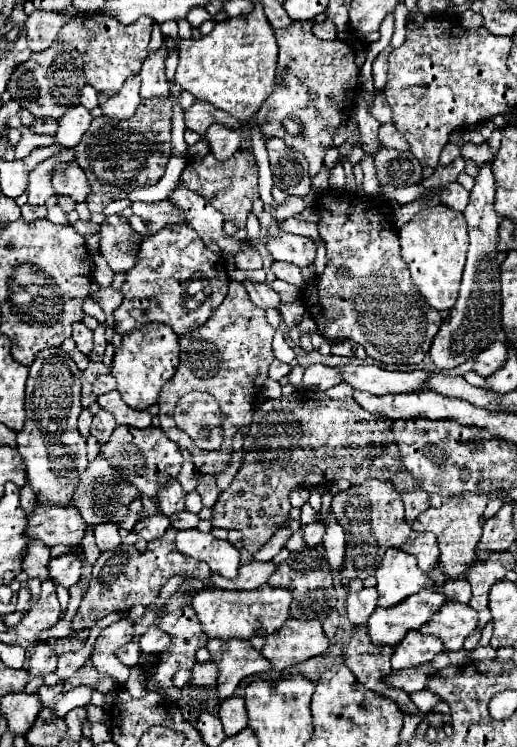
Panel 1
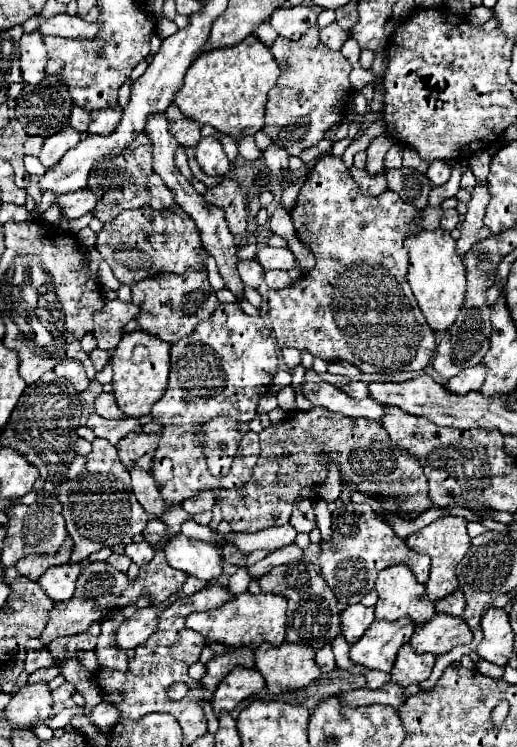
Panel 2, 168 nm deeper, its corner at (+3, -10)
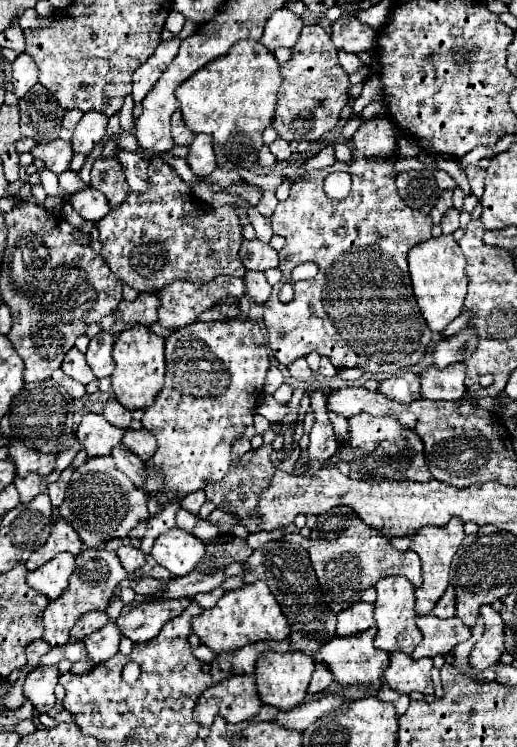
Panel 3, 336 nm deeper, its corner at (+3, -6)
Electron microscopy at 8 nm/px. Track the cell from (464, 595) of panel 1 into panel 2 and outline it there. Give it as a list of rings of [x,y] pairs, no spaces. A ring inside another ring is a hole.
[[[455,591],[455,593],[451,593],[449,597],[437,601],[437,603],[435,603],[435,611],[437,611],[437,613],[447,613],[447,615],[461,617],[463,611],[465,611],[463,593],[461,593],[461,591]]]

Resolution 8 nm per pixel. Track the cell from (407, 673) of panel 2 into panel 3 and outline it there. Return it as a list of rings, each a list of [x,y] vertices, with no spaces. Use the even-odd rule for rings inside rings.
[[[393,651],[391,663],[389,663],[383,677],[389,683],[389,687],[399,693],[421,691],[425,695],[431,695],[433,693],[431,669],[433,669],[433,659],[427,659],[427,657],[413,659],[407,653]]]

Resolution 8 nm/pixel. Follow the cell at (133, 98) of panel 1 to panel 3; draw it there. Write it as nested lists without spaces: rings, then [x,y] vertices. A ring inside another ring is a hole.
[[[87,111],[83,115],[83,119],[79,121],[79,127],[73,131],[73,139],[71,139],[71,145],[73,145],[73,151],[75,153],[83,153],[83,155],[89,155],[93,151],[93,147],[101,141],[101,137],[105,135],[105,129],[107,129],[107,115],[103,115],[101,111]]]

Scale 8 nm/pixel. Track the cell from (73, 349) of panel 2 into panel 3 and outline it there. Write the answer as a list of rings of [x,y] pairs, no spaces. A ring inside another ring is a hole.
[[[71,347],[71,349],[69,349],[69,353],[67,353],[65,359],[63,359],[61,369],[63,369],[67,375],[71,375],[73,379],[77,379],[79,383],[83,383],[83,385],[87,385],[89,381],[95,379],[91,367],[89,367],[87,361],[85,361],[85,355],[83,355],[77,347]]]

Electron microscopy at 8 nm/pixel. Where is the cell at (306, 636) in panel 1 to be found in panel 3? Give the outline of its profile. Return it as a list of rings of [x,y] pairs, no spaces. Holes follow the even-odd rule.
[[[265,651],[257,659],[257,669],[255,669],[253,677],[255,677],[255,683],[257,683],[257,693],[261,695],[263,703],[283,707],[285,711],[289,711],[295,705],[303,703],[313,671],[315,671],[313,657],[309,657],[301,651],[293,651],[293,653],[291,651],[287,651],[287,653]]]

